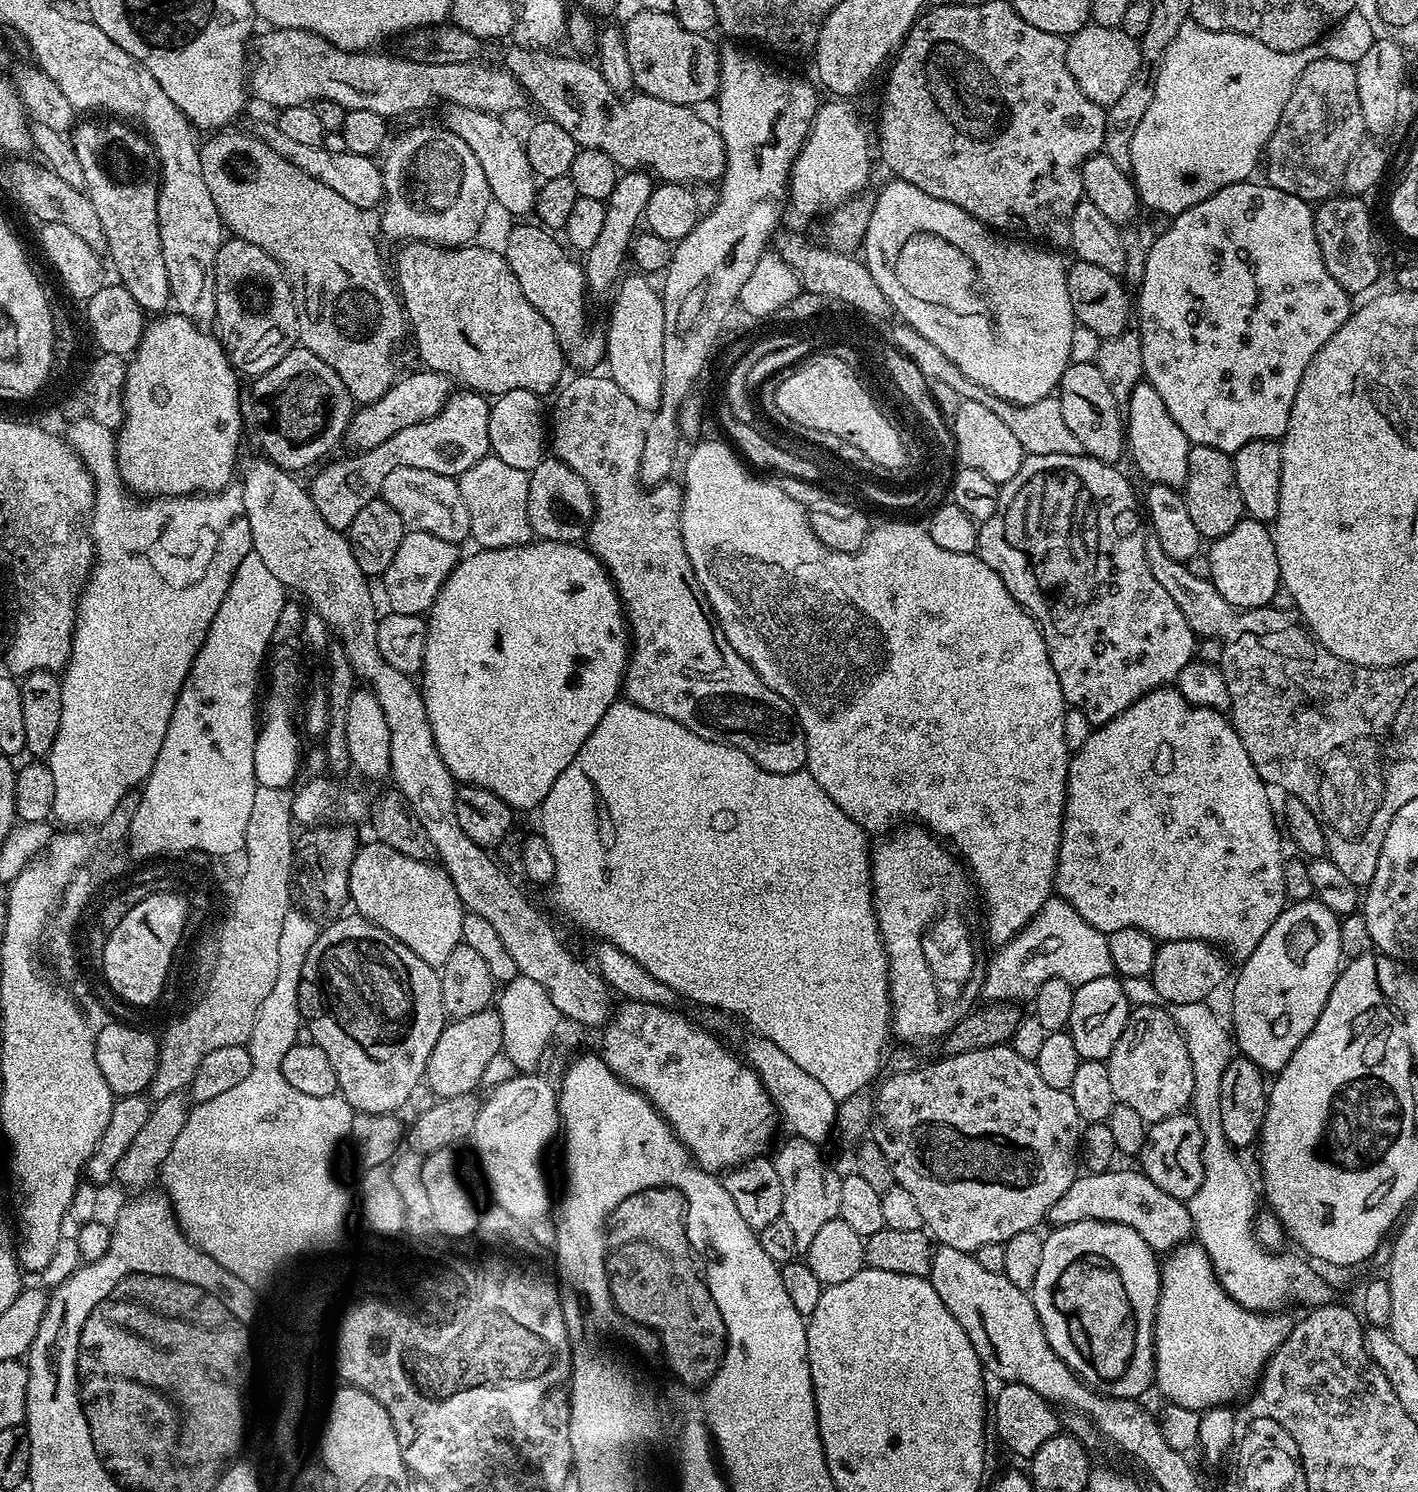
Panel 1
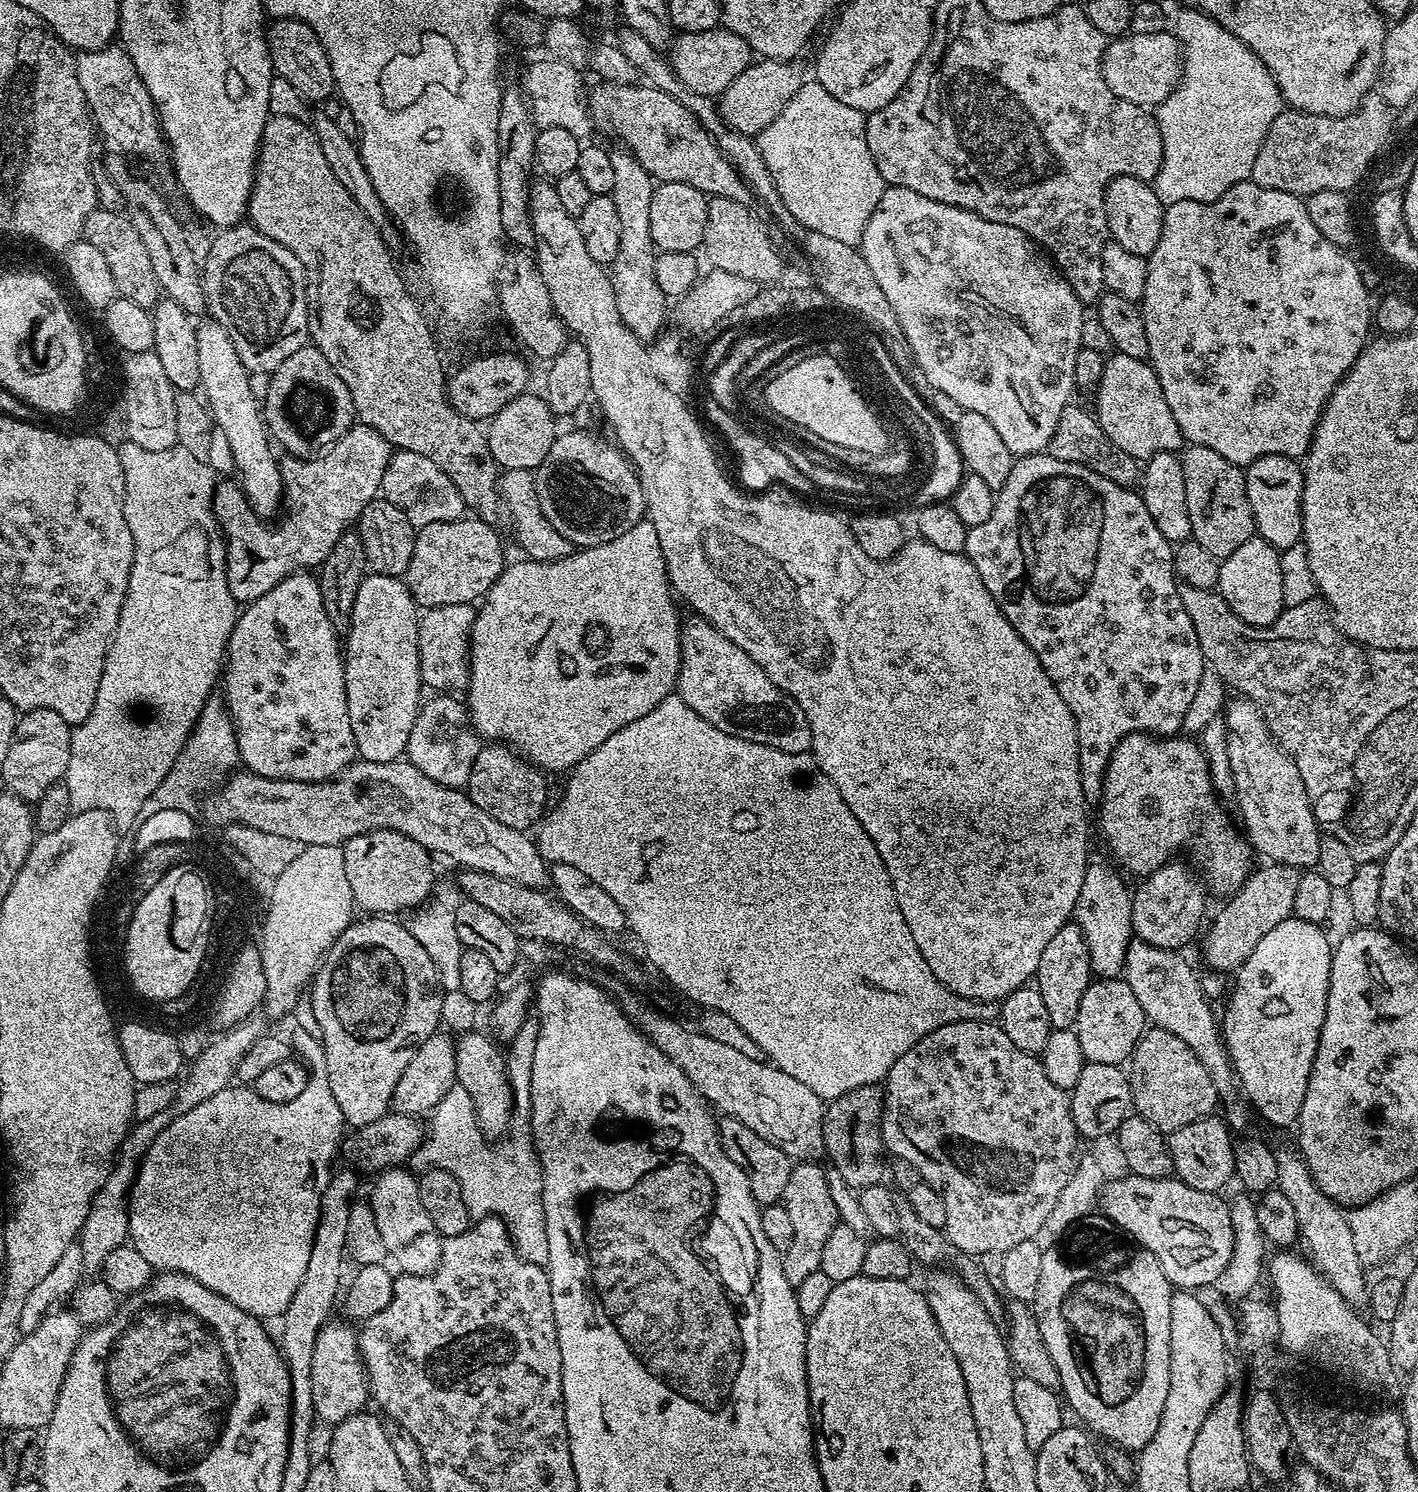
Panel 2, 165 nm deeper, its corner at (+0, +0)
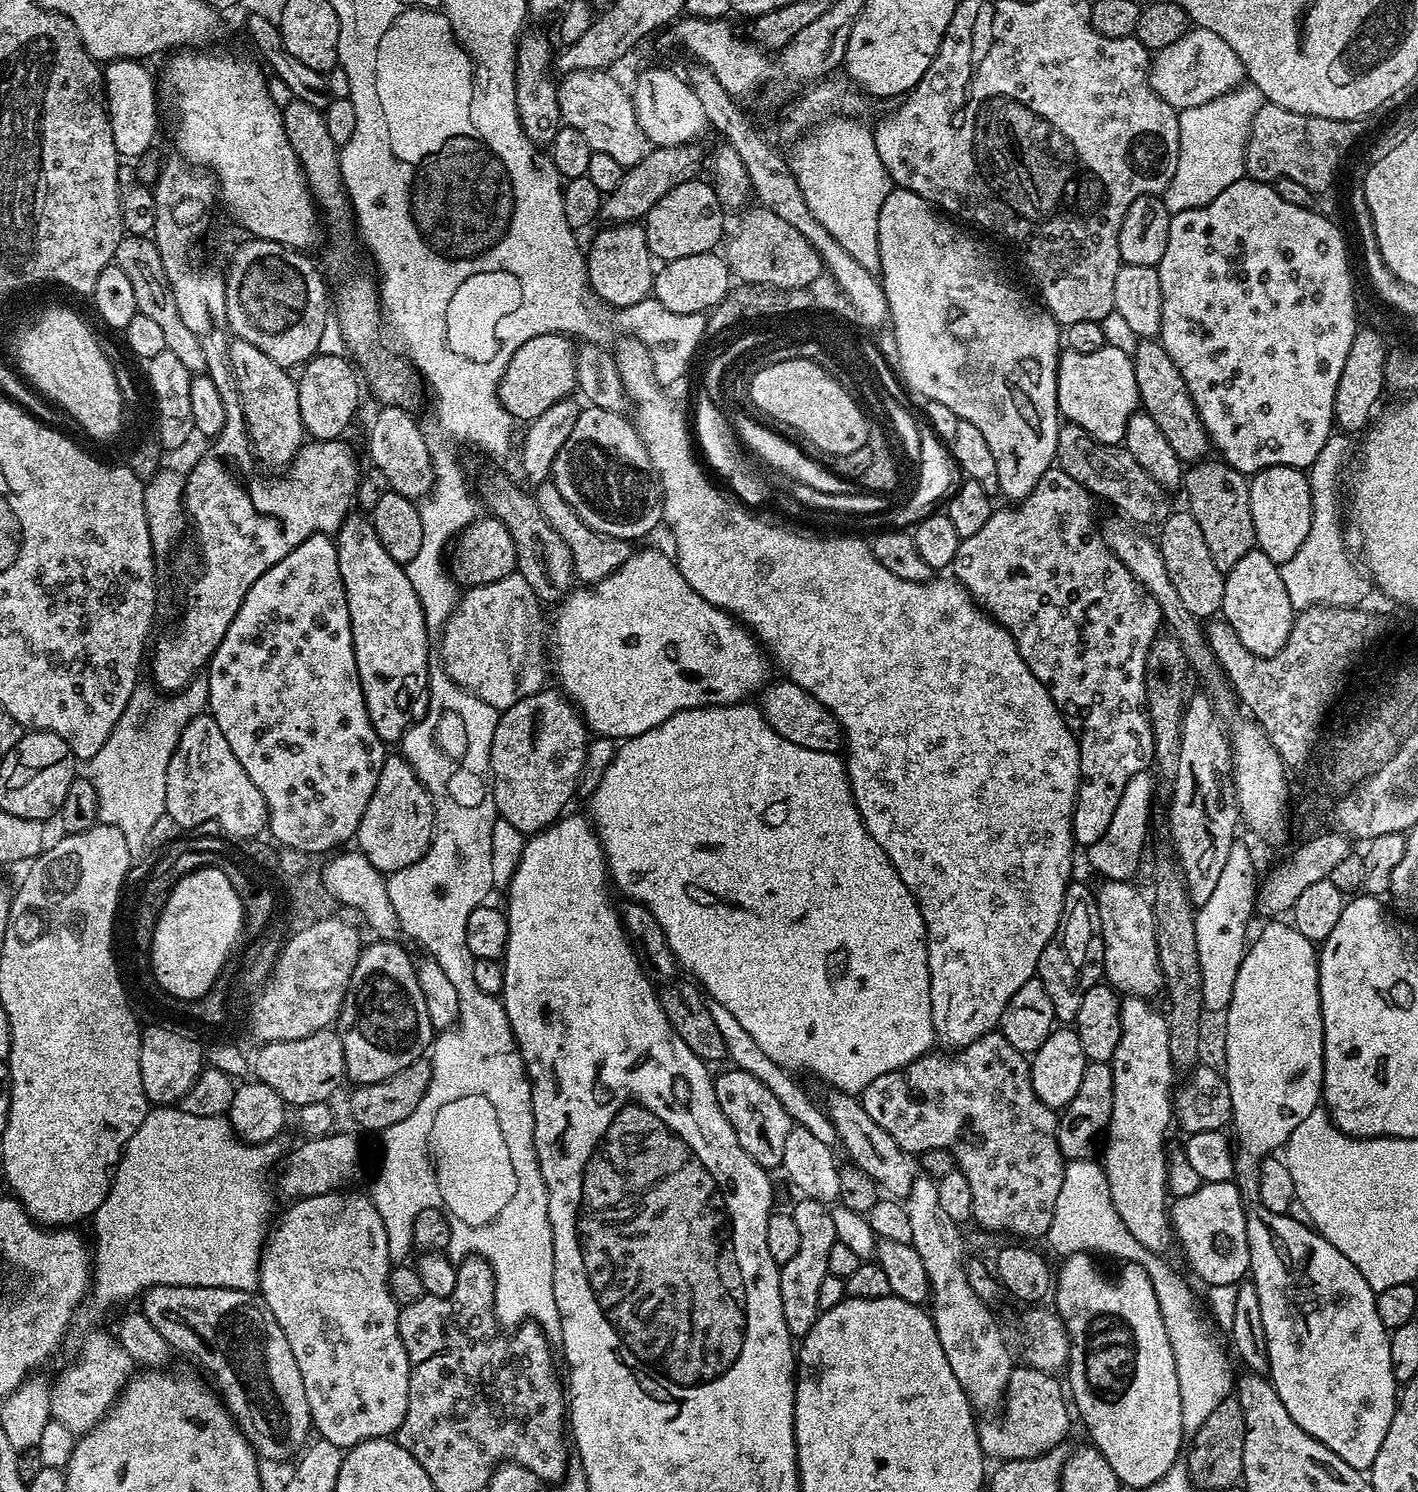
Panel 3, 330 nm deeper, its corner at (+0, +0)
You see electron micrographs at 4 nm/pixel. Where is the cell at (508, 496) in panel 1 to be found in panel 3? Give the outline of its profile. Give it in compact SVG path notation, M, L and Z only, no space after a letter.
M550 478L535 485L534 495L538 510L542 510L542 518L546 518L546 522L550 522L550 526L554 526L554 530L558 530L562 542L566 542L566 546L570 546L572 570L575 579L581 585L597 584L602 578L619 570L632 555L634 548L629 541L607 536L598 530L590 530L590 526L586 526L586 522L582 522L582 518L578 518L578 514L570 506L570 502L566 502L566 498L562 498L562 494L558 494L558 486L554 486L554 482Z

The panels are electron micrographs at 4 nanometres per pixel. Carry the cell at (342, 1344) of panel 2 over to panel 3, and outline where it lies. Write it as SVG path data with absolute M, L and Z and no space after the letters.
M347 1190L317 1197L302 1197L289 1203L289 1208L275 1221L269 1231L260 1256L259 1295L266 1302L266 1306L278 1318L278 1326L282 1326L282 1334L286 1334L286 1342L290 1342L290 1350L294 1354L294 1362L298 1362L298 1370L302 1373L302 1386L306 1386L306 1402L310 1402L312 1427L318 1433L319 1439L332 1442L343 1450L352 1448L363 1440L379 1440L391 1437L400 1429L406 1418L408 1399L410 1398L410 1358L406 1354L406 1346L402 1342L402 1334L398 1330L398 1318L401 1305L396 1303L392 1292L388 1289L388 1278L392 1274L393 1265L388 1249L389 1235L382 1222L382 1214L374 1206L371 1195Z

